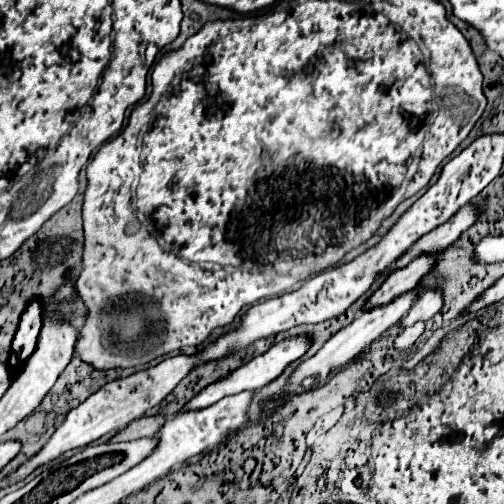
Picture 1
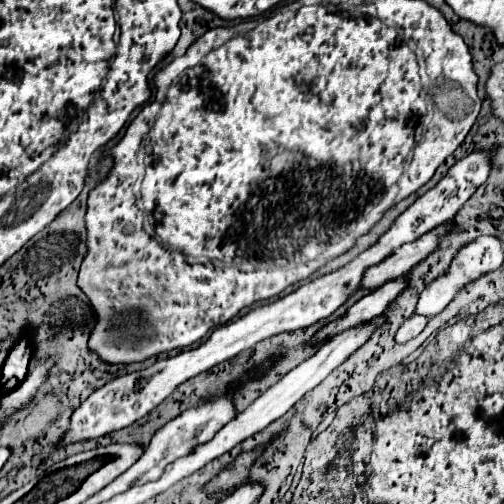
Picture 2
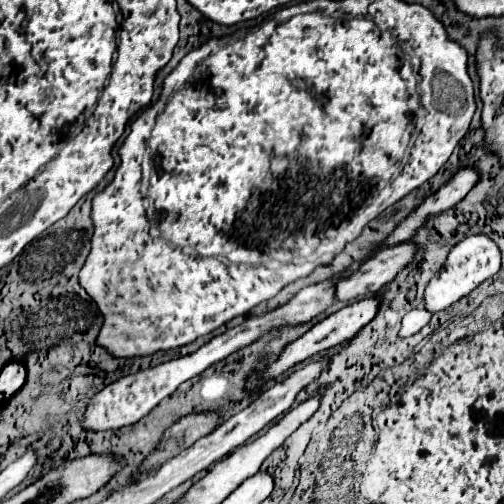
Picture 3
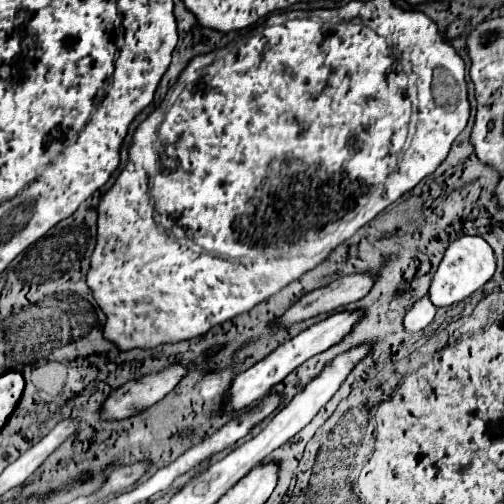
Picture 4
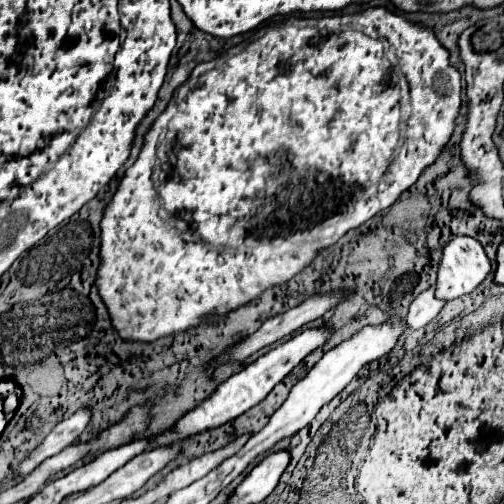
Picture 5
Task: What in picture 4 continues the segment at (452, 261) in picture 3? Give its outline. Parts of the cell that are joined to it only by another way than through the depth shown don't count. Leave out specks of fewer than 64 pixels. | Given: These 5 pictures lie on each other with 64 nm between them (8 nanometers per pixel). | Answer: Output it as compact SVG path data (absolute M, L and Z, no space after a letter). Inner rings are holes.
M462 236L456 242L452 242L432 278L428 298L436 308L452 306L464 298L468 298L472 292L476 292L480 286L484 286L496 272L496 256L490 244L480 236Z

